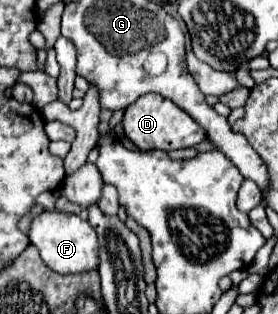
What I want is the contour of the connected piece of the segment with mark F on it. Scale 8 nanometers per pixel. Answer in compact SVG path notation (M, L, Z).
M44 211L38 217L34 217L30 227L30 243L38 247L42 261L56 273L66 275L78 275L96 271L100 257L98 257L98 237L96 231L88 221L82 221L78 215L58 213L58 211Z

